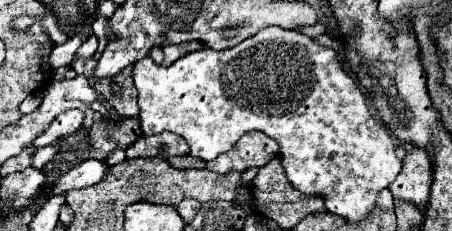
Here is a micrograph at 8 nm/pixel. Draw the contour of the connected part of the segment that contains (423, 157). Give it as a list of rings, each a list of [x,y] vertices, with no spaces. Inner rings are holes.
[[[411,146],[407,150],[407,156],[403,158],[403,168],[397,174],[395,182],[389,186],[395,198],[411,200],[419,210],[427,206],[429,190],[433,182],[431,174],[433,166],[429,160],[429,154],[423,148]]]

